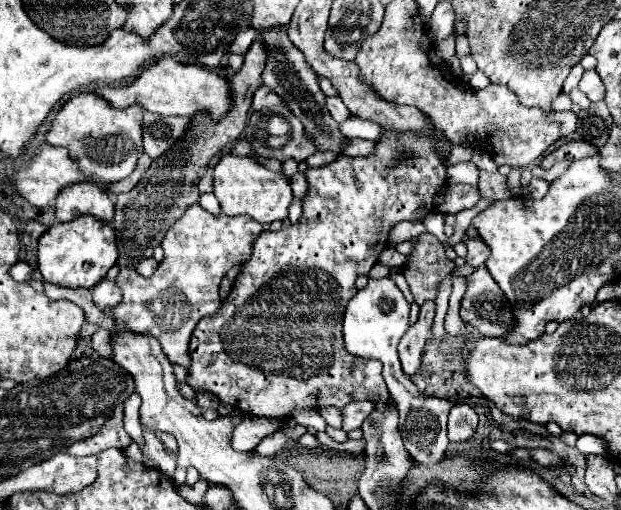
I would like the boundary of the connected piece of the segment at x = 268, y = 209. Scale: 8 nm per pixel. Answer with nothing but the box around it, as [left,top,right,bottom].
[213,154,293,224]

